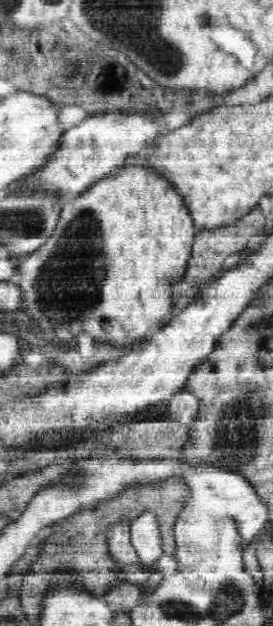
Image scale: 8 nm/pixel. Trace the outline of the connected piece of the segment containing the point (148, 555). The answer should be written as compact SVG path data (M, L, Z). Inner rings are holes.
M145 513L131 522L130 541L141 563L153 565L164 555L158 534L157 517L153 513Z

